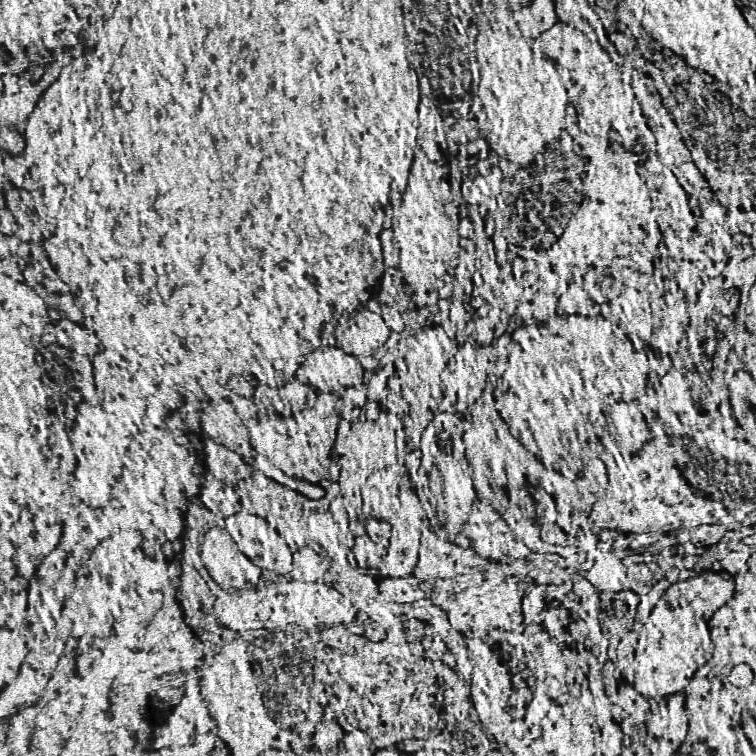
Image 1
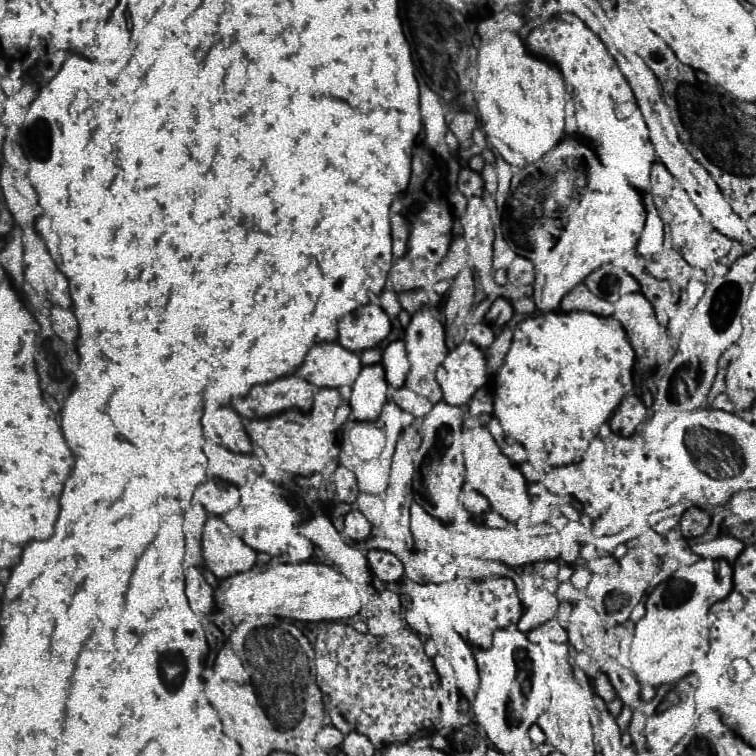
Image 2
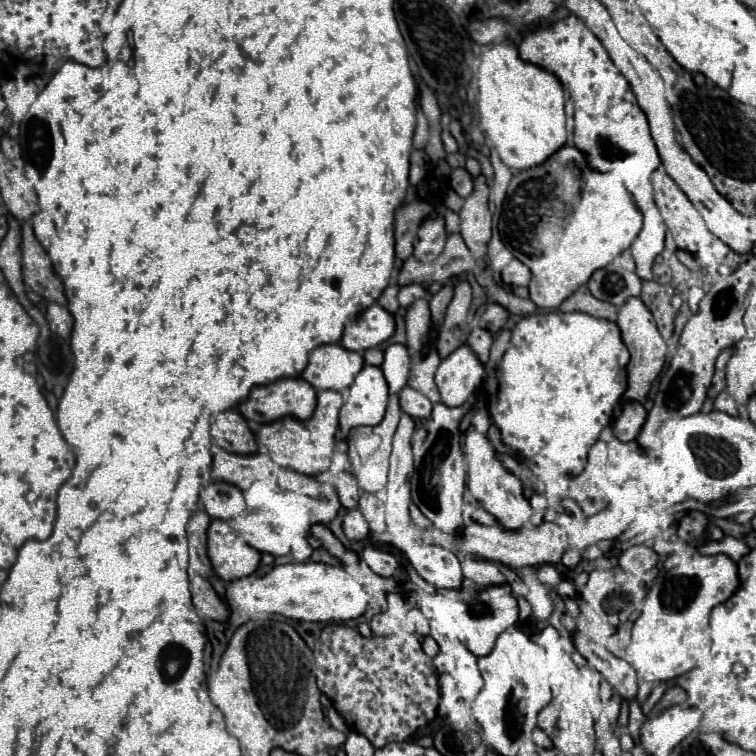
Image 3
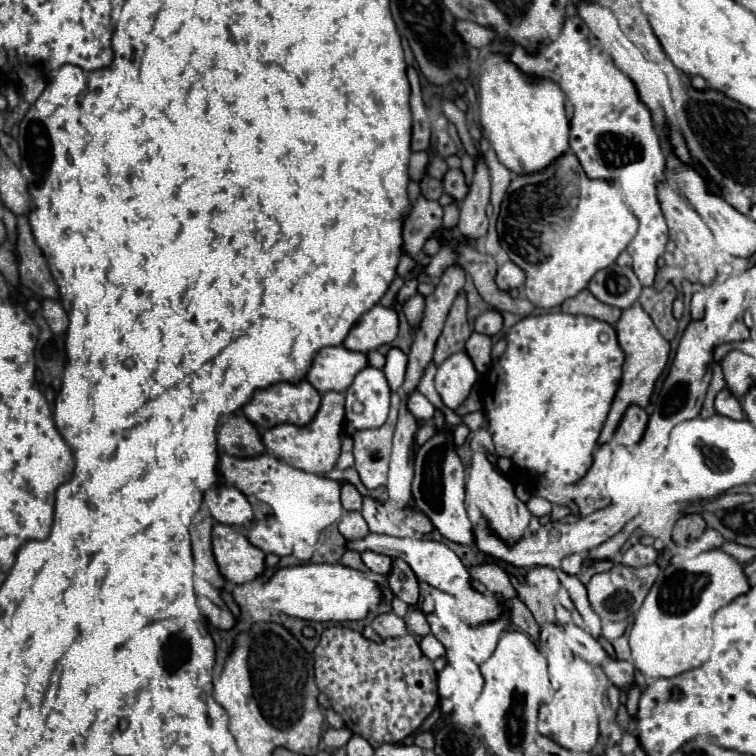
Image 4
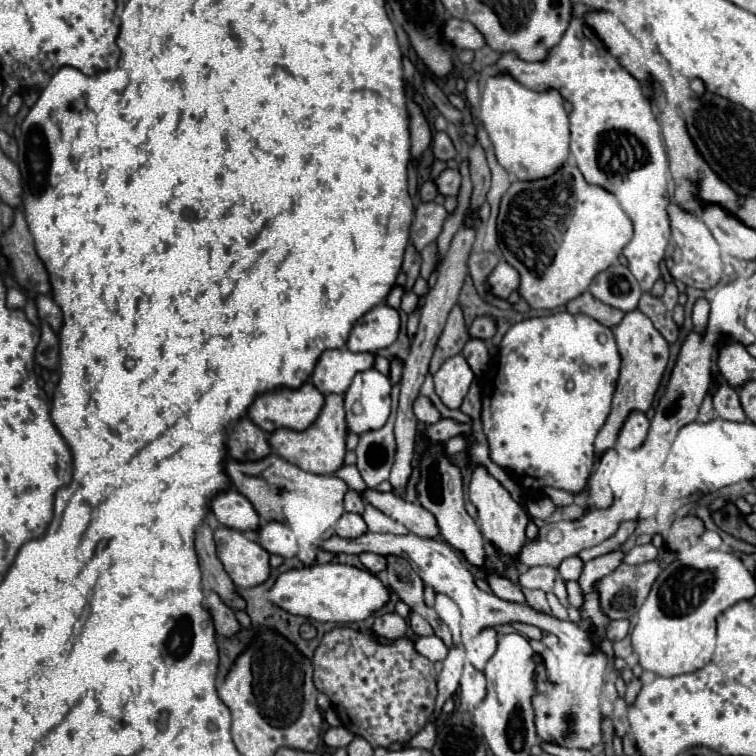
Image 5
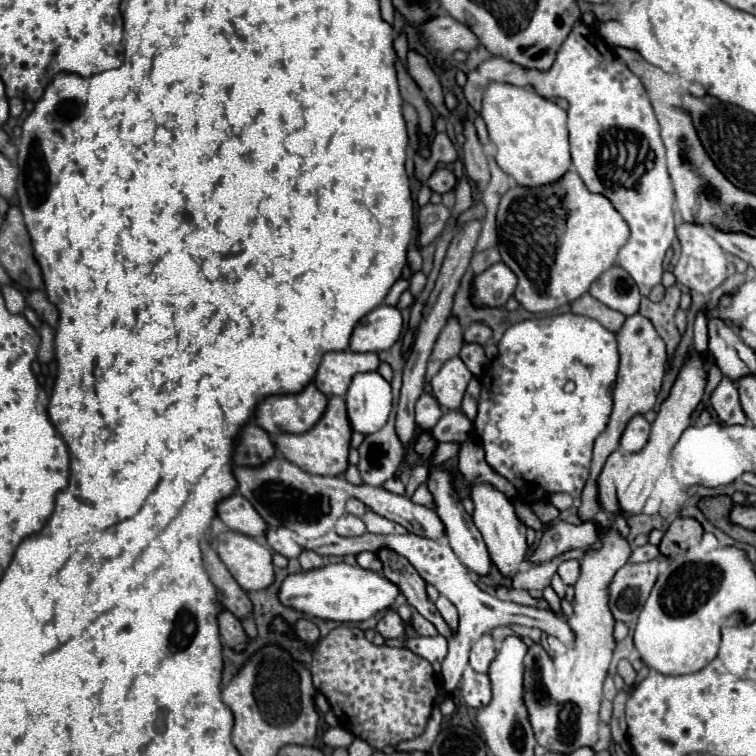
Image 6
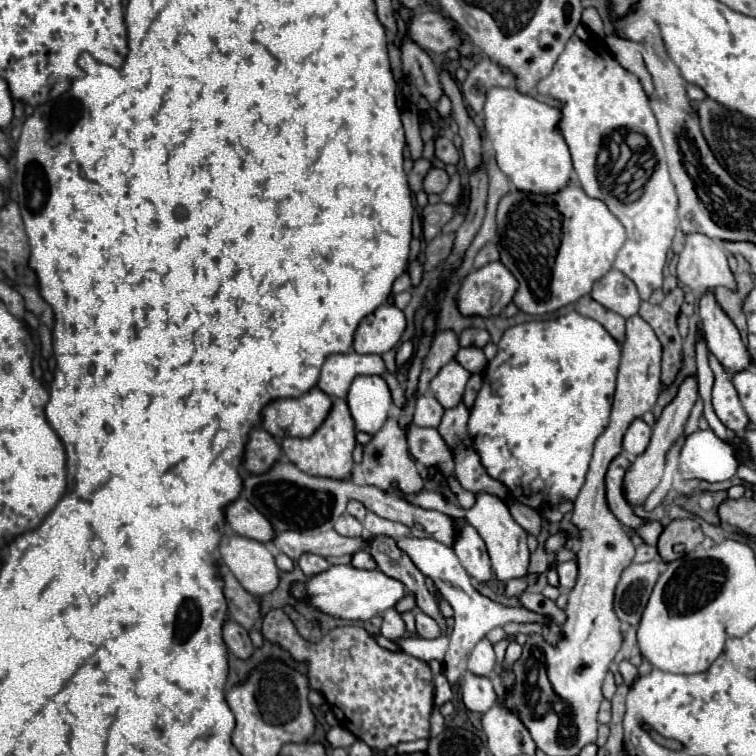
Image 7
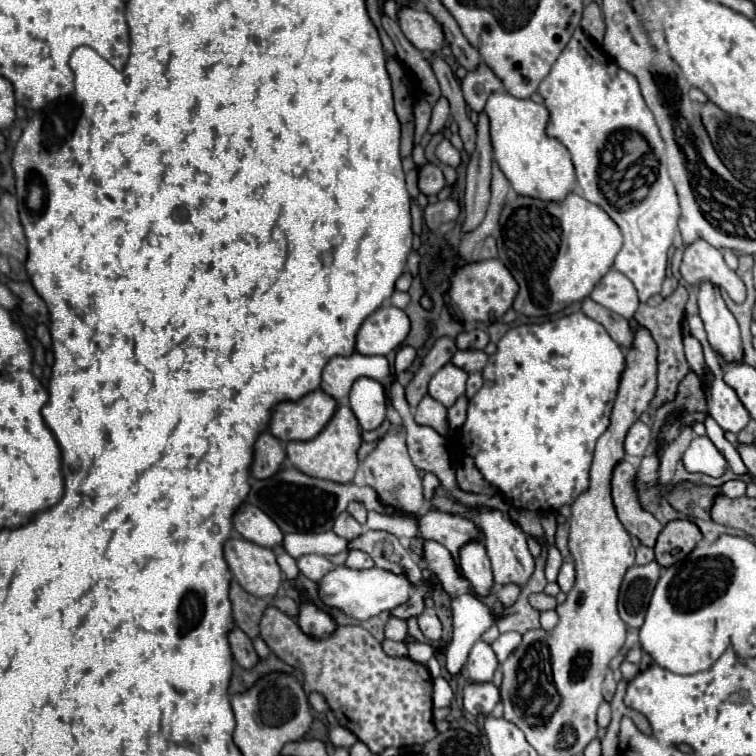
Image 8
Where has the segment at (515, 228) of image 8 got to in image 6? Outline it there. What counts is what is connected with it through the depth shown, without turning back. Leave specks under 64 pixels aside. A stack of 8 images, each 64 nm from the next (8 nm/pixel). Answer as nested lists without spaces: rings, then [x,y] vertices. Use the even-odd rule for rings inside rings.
[[[568,170],[560,180],[552,182],[552,184],[544,184],[544,186],[536,186],[536,188],[522,188],[522,186],[516,186],[516,188],[510,188],[502,200],[500,200],[500,208],[498,208],[498,238],[500,238],[500,244],[498,244],[498,252],[502,256],[502,262],[518,276],[518,288],[516,288],[516,300],[530,312],[550,312],[562,304],[570,304],[574,302],[576,298],[580,298],[582,294],[588,292],[590,284],[602,274],[606,272],[614,262],[616,262],[616,256],[618,256],[618,250],[626,244],[630,232],[628,232],[628,224],[626,220],[620,216],[620,212],[616,212],[616,208],[612,208],[612,202],[606,198],[606,196],[600,196],[600,194],[594,194],[594,192],[588,192],[586,184],[580,180],[580,176],[574,172],[574,170]]]

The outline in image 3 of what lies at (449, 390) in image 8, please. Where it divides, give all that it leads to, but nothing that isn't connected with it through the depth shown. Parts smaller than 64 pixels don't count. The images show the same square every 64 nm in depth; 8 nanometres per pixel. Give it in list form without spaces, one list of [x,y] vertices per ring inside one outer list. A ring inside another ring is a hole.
[[[466,344],[446,356],[436,370],[436,386],[446,406],[462,406],[480,386],[482,378],[484,366]]]

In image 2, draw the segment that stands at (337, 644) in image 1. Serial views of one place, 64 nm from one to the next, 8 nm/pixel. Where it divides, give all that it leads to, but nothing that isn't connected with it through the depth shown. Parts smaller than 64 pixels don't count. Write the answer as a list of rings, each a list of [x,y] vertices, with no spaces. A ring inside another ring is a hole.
[[[328,622],[318,630],[314,652],[316,678],[322,692],[330,696],[330,706],[376,748],[390,742],[408,742],[420,728],[428,728],[438,720],[436,690],[440,676],[424,654],[416,632],[400,630],[376,638],[360,634],[348,624]]]

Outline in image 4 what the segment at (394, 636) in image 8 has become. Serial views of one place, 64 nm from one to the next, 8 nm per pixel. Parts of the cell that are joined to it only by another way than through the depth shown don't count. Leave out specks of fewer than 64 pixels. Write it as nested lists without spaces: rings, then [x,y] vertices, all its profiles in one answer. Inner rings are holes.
[[[394,612],[388,614],[378,614],[372,620],[372,628],[380,638],[392,638],[392,636],[402,636],[406,634],[406,624],[400,616],[396,616]]]

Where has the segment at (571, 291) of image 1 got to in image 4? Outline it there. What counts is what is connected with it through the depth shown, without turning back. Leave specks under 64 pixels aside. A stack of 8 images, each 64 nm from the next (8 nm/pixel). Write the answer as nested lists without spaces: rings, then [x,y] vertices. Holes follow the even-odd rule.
[[[582,290],[576,296],[568,298],[560,306],[560,310],[568,312],[568,314],[586,314],[586,316],[592,316],[592,318],[608,322],[608,324],[616,324],[618,318],[620,318],[620,310],[618,308],[612,308],[612,306],[596,300],[588,290]]]

